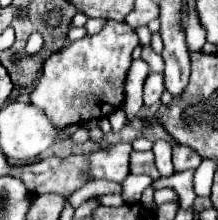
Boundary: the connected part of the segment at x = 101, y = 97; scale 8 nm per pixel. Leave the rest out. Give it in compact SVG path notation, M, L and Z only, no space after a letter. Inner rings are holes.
M107 20L95 36L85 36L55 52L45 60L39 78L29 94L29 102L43 110L55 128L81 124L91 118L109 116L123 102L123 86L131 66L131 52L139 46L135 30L125 22Z

